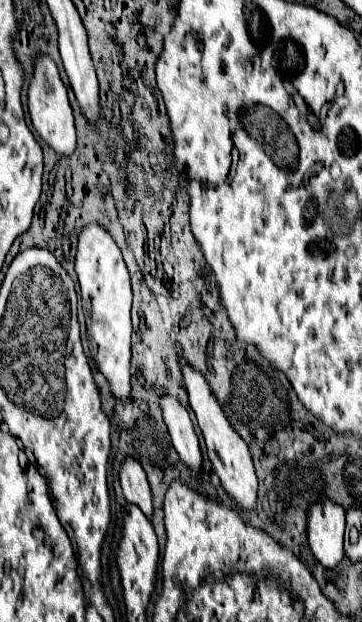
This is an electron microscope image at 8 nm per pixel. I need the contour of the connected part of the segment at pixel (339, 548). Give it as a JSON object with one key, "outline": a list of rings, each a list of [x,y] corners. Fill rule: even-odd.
{"outline":[[[333,502],[313,504],[309,510],[309,546],[315,558],[335,570],[345,558],[345,510]]]}

